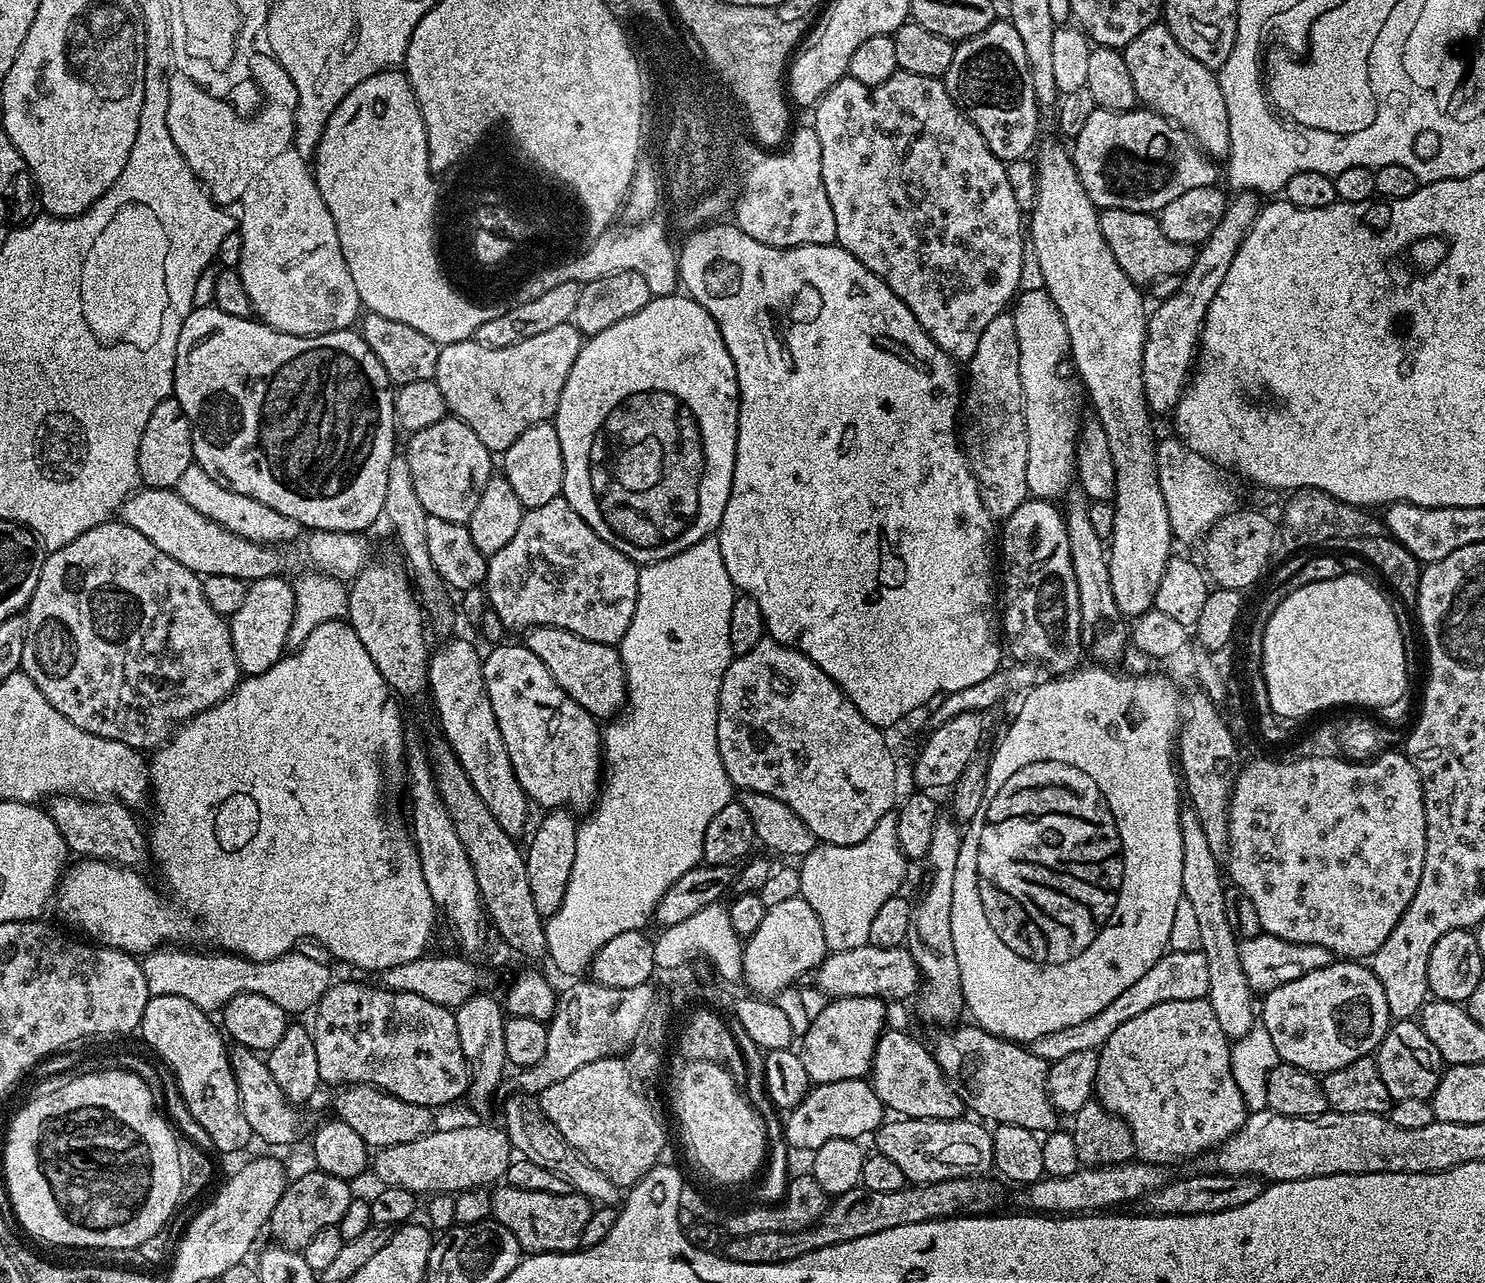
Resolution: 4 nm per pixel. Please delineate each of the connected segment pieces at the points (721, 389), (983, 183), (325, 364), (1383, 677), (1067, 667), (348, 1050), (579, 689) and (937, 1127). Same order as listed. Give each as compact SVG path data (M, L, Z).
M687 294L655 297L646 306L642 306L638 314L630 314L630 318L614 322L614 326L602 330L602 334L587 337L580 345L580 353L570 370L570 378L566 378L566 386L562 390L562 398L558 402L558 410L554 417L558 442L562 442L562 495L568 499L570 506L574 506L574 510L578 510L586 526L590 526L590 530L594 530L598 538L610 542L614 550L626 554L635 560L637 565L653 564L670 558L694 546L694 542L713 535L719 529L734 478L739 417L740 387L734 362L730 358L730 350L726 350L726 342L722 342L722 334L714 318L710 318L708 311Z
M897 70L893 76L886 78L886 82L878 86L862 86L862 82L845 78L838 81L822 97L819 104L815 105L815 112L814 127L818 134L818 142L822 142L822 182L830 198L830 206L834 206L836 243L850 254L854 254L854 258L858 258L862 266L866 266L874 275L882 278L882 282L886 282L886 286L890 286L890 290L894 290L894 294L898 294L898 298L902 298L902 302L910 306L910 314L918 318L922 330L926 330L928 337L946 355L957 362L971 360L974 350L978 350L978 342L986 331L986 326L1013 303L1014 297L1022 288L1020 275L1024 272L1026 232L1022 227L1022 214L1018 210L1018 202L1014 202L1010 182L1006 179L1005 161L998 159L990 150L990 146L986 146L982 134L978 134L978 130L964 116L964 112L944 89L943 83L935 76L919 76Z
M214 306L193 307L192 313L182 322L182 334L178 334L176 361L174 362L174 382L172 396L180 403L186 418L192 424L192 458L210 478L214 478L224 488L234 490L234 494L246 494L286 514L297 526L318 532L358 532L363 533L377 519L381 519L386 502L386 478L390 474L390 462L394 455L398 429L392 405L393 389L382 362L374 358L374 350L366 346L363 336L356 330L331 332L321 336L296 336L270 327L255 318L226 314Z
M1345 574L1338 578L1330 578L1330 582L1310 582L1301 589L1288 594L1264 628L1262 652L1259 671L1265 678L1269 702L1276 716L1281 716L1289 722L1295 722L1299 716L1308 716L1311 712L1320 712L1323 708L1336 708L1339 704L1365 704L1368 708L1384 708L1387 704L1396 704L1404 696L1408 688L1408 652L1404 649L1406 638L1400 633L1397 609L1388 605L1388 600L1364 576Z
M1029 498L1022 502L1022 506L1018 506L1018 510L1014 510L1014 514L1010 514L1003 521L1002 535L998 540L998 548L1002 553L1002 636L1006 641L1006 648L1012 651L1011 659L1016 662L1035 662L1037 665L1049 668L1052 674L1067 674L1081 667L1080 651L1082 645L1080 642L1080 607L1078 606L1078 582L1074 578L1074 570L1072 569L1072 559L1070 558L1070 542L1066 538L1066 526L1061 509L1050 500L1037 500Z
M344 980L333 983L332 987L326 990L326 994L316 1005L314 1017L316 1021L310 1024L312 1041L314 1042L314 1054L318 1054L318 1074L325 1085L336 1084L343 1086L350 1084L370 1084L381 1091L392 1096L397 1096L404 1102L417 1103L418 1106L426 1107L431 1110L438 1110L443 1104L452 1104L461 1095L462 1097L468 1091L468 1081L470 1073L468 1063L462 1054L462 1042L458 1042L458 1026L456 1025L456 1014L453 1009L443 1008L418 994L406 994L405 992L392 992L383 986L372 984L355 984L352 980Z
M541 624L527 629L525 636L528 637L523 637L524 647L538 654L538 658L542 658L546 670L550 670L558 686L562 686L562 690L566 690L568 697L578 702L589 714L597 718L608 715L611 717L617 710L623 709L628 694L628 685L624 683L624 663L620 661L620 653L613 645L583 640L561 628L547 628Z
M888 1118L876 1129L875 1151L891 1158L912 1184L933 1184L963 1176L983 1176L993 1171L992 1132L975 1119Z

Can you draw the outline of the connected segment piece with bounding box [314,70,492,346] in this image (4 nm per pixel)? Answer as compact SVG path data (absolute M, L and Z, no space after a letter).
M403 71L374 74L358 82L358 86L338 102L322 130L320 147L314 157L314 175L322 202L326 202L326 210L330 210L330 218L336 223L342 258L346 258L350 278L354 278L354 286L358 286L361 305L367 311L382 314L382 318L394 318L394 322L406 322L406 326L422 330L426 338L441 346L473 339L478 326L482 326L480 320L486 320L492 312L481 314L480 308L471 308L464 300L456 300L456 296L448 292L448 284L440 280L440 272L436 272L432 240L428 240L435 182L428 166L426 126Z

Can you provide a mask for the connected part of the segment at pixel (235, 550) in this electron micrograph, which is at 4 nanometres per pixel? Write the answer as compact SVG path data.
M141 487L128 497L118 516L123 523L134 526L138 534L150 538L162 554L170 554L174 562L182 562L182 566L201 577L229 576L251 582L287 573L288 556L283 547L247 540L213 520L207 520L173 489Z

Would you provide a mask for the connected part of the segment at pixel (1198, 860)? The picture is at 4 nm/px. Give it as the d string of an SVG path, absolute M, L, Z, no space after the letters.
M1191 806L1181 811L1180 825L1182 826L1182 890L1184 899L1190 902L1191 908L1196 912L1202 937L1202 951L1210 966L1206 999L1218 1018L1218 1026L1222 1026L1229 1041L1234 1041L1242 1038L1242 1034L1246 1034L1250 1026L1258 1023L1258 1008L1257 1005L1252 1005L1254 993L1246 982L1246 970L1242 970L1242 962L1238 958L1240 946L1236 931L1230 926L1230 922L1226 922L1224 894L1226 880L1222 875L1221 861L1206 843L1202 822L1198 822L1198 814L1194 814Z

